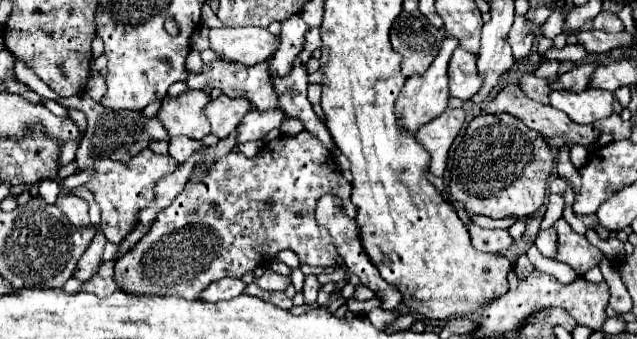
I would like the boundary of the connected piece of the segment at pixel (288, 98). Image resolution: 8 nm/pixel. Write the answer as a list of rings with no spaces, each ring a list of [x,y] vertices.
[[[312,27],[308,29],[306,41],[304,41],[304,51],[298,55],[296,59],[296,67],[290,69],[288,75],[284,77],[272,77],[272,87],[276,87],[276,93],[280,95],[280,107],[284,107],[284,111],[290,117],[298,117],[306,131],[314,133],[328,149],[334,147],[332,137],[328,135],[328,129],[320,123],[320,119],[316,117],[312,103],[306,97],[306,87],[308,87],[308,73],[306,73],[306,63],[310,61],[314,49],[320,47],[320,29]]]

